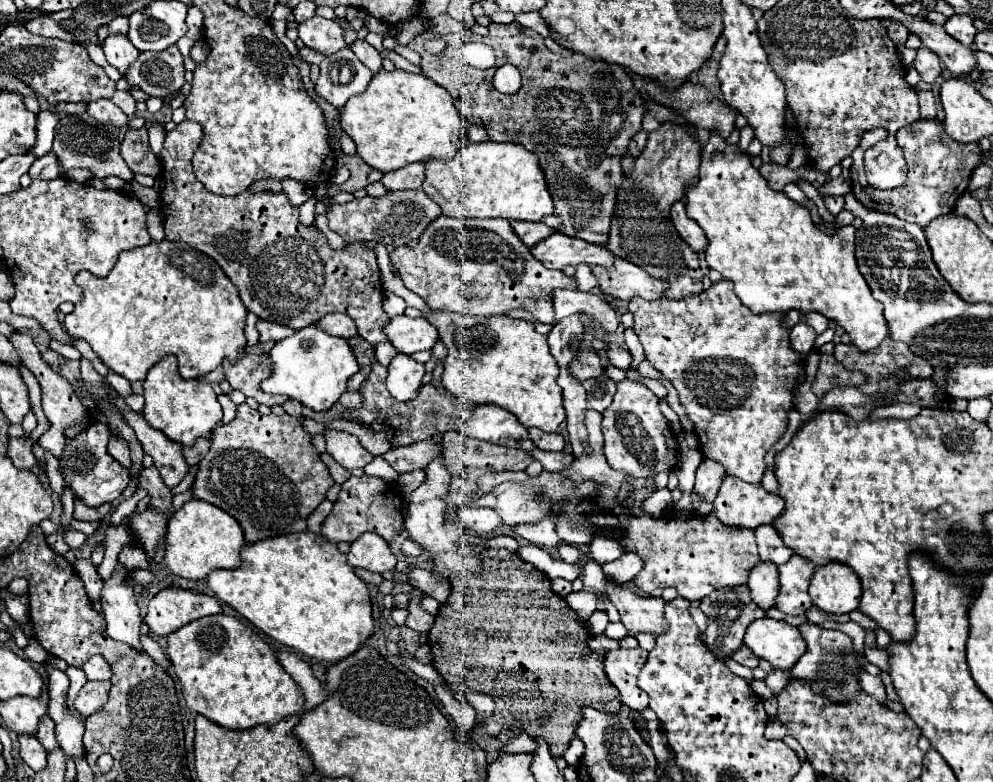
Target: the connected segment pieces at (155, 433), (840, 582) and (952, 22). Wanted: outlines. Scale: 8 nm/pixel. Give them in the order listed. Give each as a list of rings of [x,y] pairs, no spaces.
[[[123,412],[123,416],[135,430],[139,442],[143,444],[145,454],[153,456],[155,468],[159,470],[163,482],[169,488],[175,488],[189,472],[187,462],[183,462],[183,448],[177,442],[171,442],[163,432],[151,428],[141,414]]]
[[[827,562],[827,566],[815,568],[809,582],[809,594],[813,604],[821,610],[841,614],[859,606],[861,586],[855,572],[847,570],[843,562]]]
[[[955,14],[945,22],[947,34],[951,34],[955,40],[959,40],[963,46],[971,46],[973,38],[977,34],[977,28],[973,26],[973,20],[965,14]]]

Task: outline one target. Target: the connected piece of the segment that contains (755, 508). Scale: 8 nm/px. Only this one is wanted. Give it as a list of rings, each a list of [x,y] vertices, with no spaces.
[[[723,476],[719,494],[713,502],[713,514],[723,524],[757,528],[759,524],[771,524],[785,508],[785,502],[777,494],[769,494],[763,486],[743,482],[741,478]]]

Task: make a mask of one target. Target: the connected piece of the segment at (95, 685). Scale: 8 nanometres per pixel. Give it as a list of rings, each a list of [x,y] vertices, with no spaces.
[[[87,682],[87,686],[81,688],[75,700],[75,708],[79,710],[79,714],[87,718],[93,712],[101,710],[109,698],[109,688],[111,688],[111,682]]]

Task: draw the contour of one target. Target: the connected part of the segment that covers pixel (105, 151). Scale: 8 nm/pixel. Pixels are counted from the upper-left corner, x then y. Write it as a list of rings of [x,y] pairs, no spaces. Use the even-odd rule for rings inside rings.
[[[65,116],[59,120],[55,130],[55,142],[53,142],[53,154],[59,160],[59,166],[63,170],[71,168],[89,168],[95,178],[107,178],[107,176],[119,176],[125,182],[133,180],[133,172],[129,170],[127,162],[119,154],[121,140],[115,138],[105,126],[97,124],[95,120],[87,116]]]

